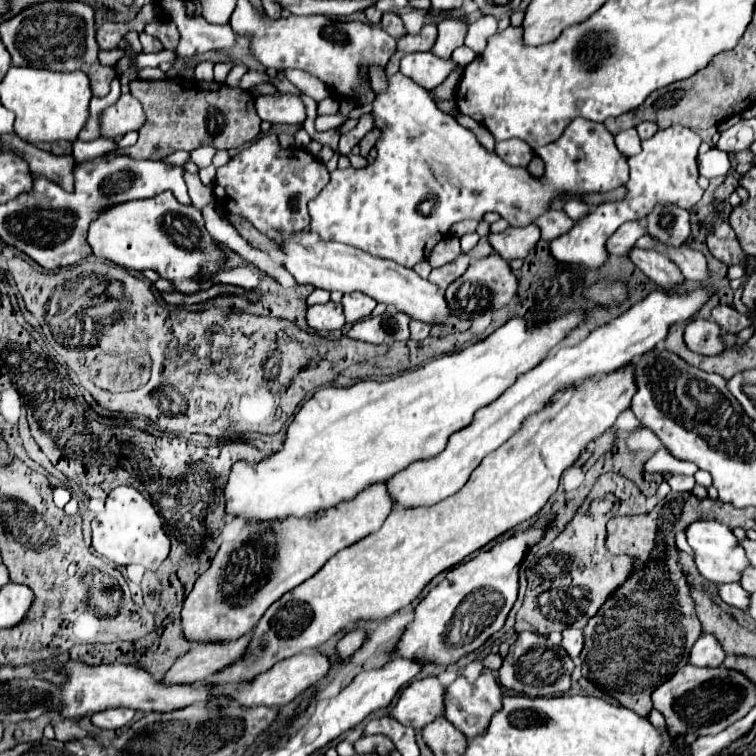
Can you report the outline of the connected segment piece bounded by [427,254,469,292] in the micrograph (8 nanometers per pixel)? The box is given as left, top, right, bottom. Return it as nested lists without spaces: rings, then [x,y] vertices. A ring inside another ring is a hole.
[[[461,254],[455,262],[449,262],[449,264],[441,266],[441,268],[431,270],[431,274],[429,274],[427,280],[433,282],[433,284],[437,284],[439,290],[443,292],[453,280],[457,280],[457,278],[467,270],[467,266],[469,266],[469,256]]]

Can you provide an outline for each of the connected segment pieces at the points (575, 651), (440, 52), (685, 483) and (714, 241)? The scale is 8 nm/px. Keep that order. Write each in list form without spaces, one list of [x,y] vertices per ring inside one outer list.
[[[573,626],[567,628],[563,632],[563,648],[567,650],[567,654],[571,658],[577,658],[581,654],[581,650],[583,650],[583,632],[573,628]]]
[[[443,20],[439,22],[439,34],[431,48],[431,54],[437,58],[451,58],[451,52],[459,46],[463,46],[463,38],[467,32],[467,24],[459,20]]]
[[[673,474],[667,478],[667,484],[671,486],[673,492],[689,492],[695,486],[693,476],[683,476],[683,474]]]
[[[721,204],[717,206],[719,208],[719,216],[717,216],[717,224],[715,224],[715,232],[713,234],[709,234],[709,238],[707,238],[707,246],[709,246],[709,252],[717,258],[717,260],[721,260],[721,262],[725,262],[725,264],[741,264],[743,266],[743,258],[747,256],[747,254],[743,254],[741,250],[739,250],[739,242],[737,242],[737,238],[735,238],[735,232],[729,228],[729,224],[727,222],[723,222],[721,220]]]

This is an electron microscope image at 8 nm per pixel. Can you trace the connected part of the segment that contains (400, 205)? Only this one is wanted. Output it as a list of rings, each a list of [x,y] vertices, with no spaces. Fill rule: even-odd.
[[[399,72],[387,78],[387,88],[383,92],[375,94],[371,114],[373,128],[381,130],[381,136],[375,142],[379,158],[361,170],[347,168],[331,172],[329,184],[309,202],[311,232],[317,232],[323,240],[355,246],[373,256],[395,260],[407,268],[427,260],[429,254],[425,254],[425,248],[435,246],[455,222],[469,218],[481,220],[487,212],[497,212],[511,226],[527,226],[535,216],[543,214],[555,198],[581,198],[589,192],[607,192],[623,186],[629,178],[627,158],[623,154],[619,156],[613,136],[605,130],[603,124],[595,124],[583,118],[575,118],[555,144],[537,148],[537,156],[545,162],[545,176],[533,178],[525,168],[509,166],[495,152],[487,152],[475,134],[459,126],[453,116],[443,114],[435,106],[427,90],[415,86],[415,82],[403,78]],[[425,202],[429,202],[429,216],[419,212],[427,210]]]

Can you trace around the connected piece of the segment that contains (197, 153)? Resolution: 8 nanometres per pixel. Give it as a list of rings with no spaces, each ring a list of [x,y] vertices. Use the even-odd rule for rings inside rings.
[[[203,146],[203,148],[195,148],[195,150],[191,150],[189,156],[191,156],[191,160],[193,160],[199,168],[205,168],[205,166],[211,164],[211,158],[213,158],[215,152],[217,152],[217,150],[215,150],[213,146]]]

